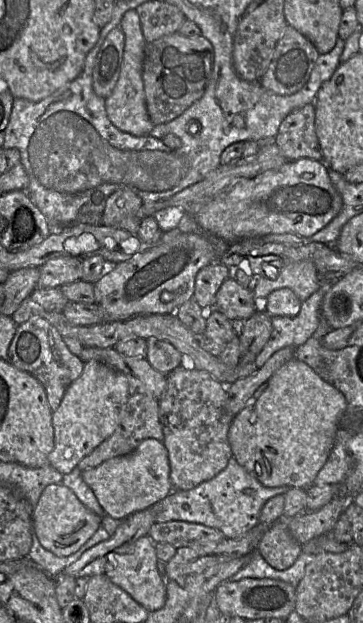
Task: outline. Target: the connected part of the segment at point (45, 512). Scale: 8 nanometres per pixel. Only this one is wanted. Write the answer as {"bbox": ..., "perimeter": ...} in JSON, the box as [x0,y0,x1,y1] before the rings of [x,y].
{"bbox":[32,483,101,557],"perimeter":[[[62,483],[49,484],[32,512],[33,532],[41,545],[56,556],[66,557],[77,552],[101,527],[101,517],[89,510]]]}

